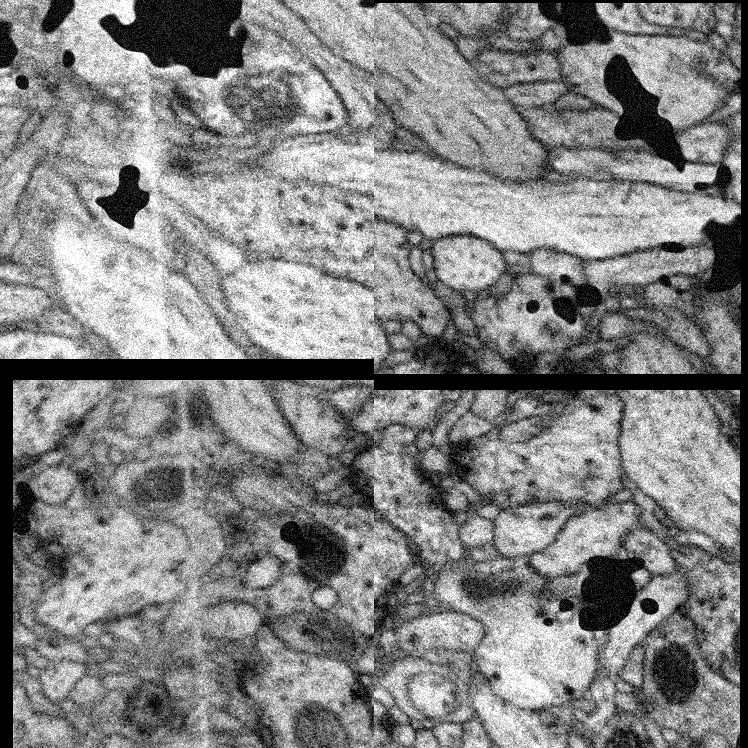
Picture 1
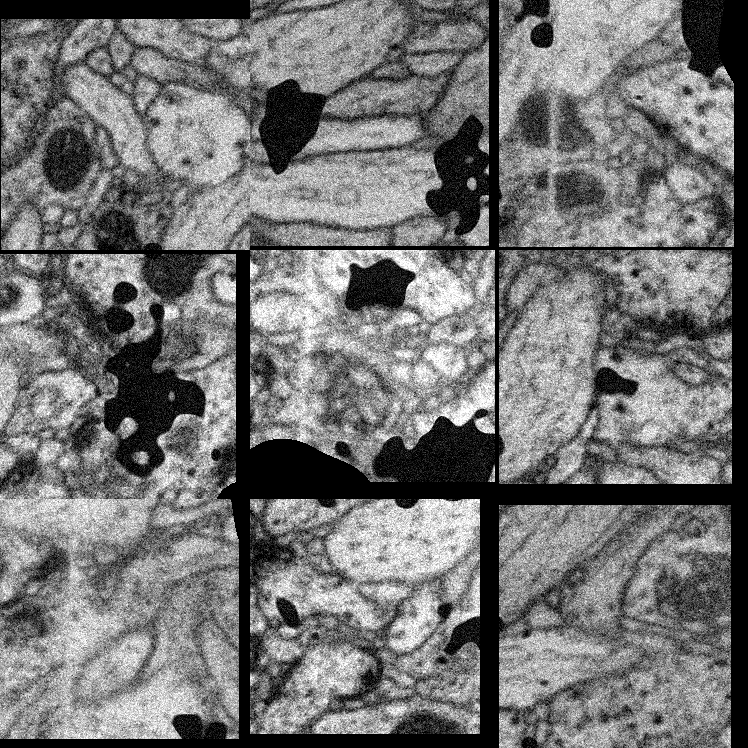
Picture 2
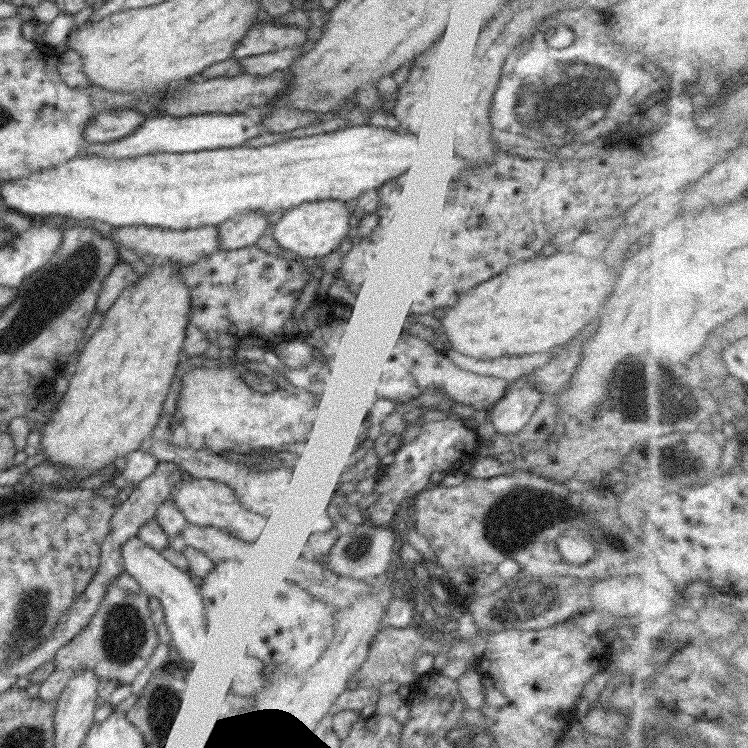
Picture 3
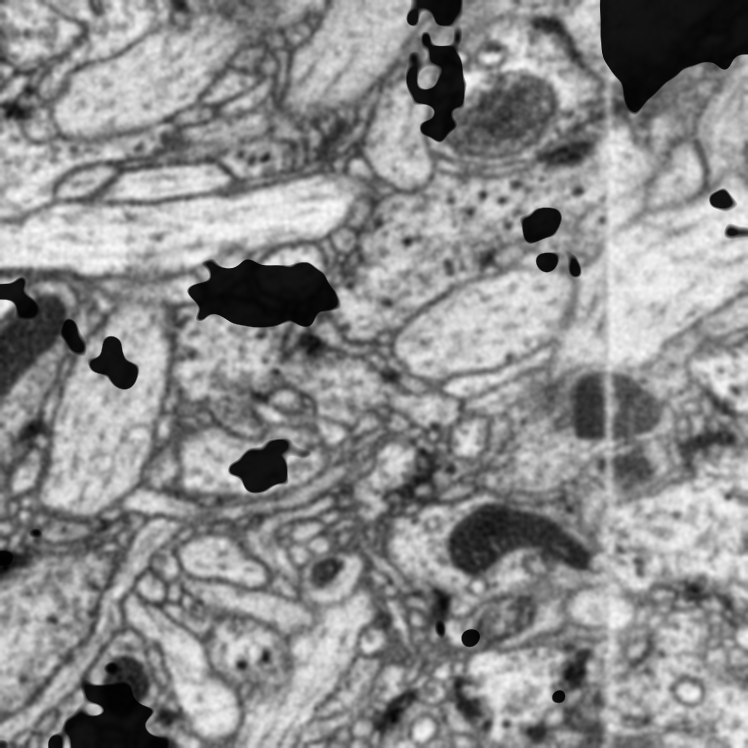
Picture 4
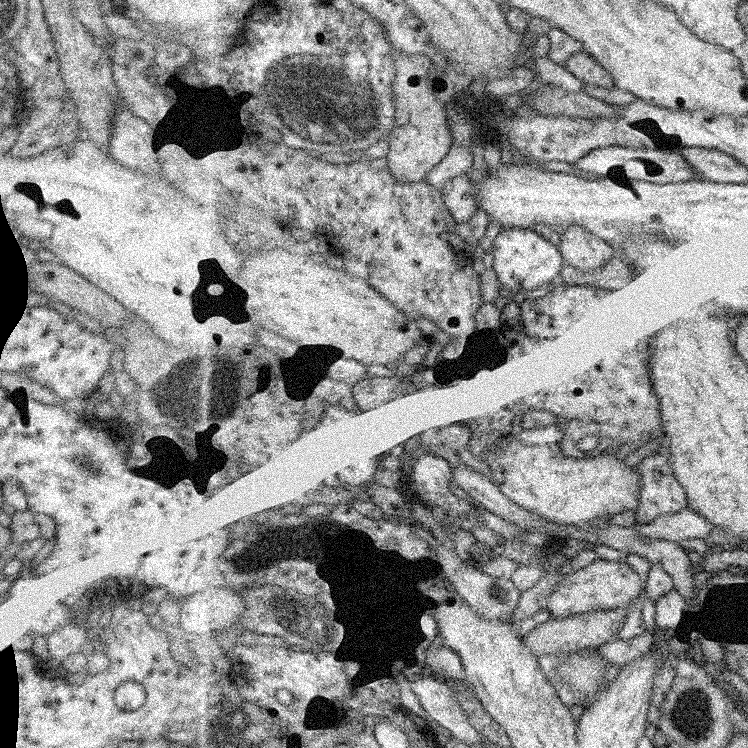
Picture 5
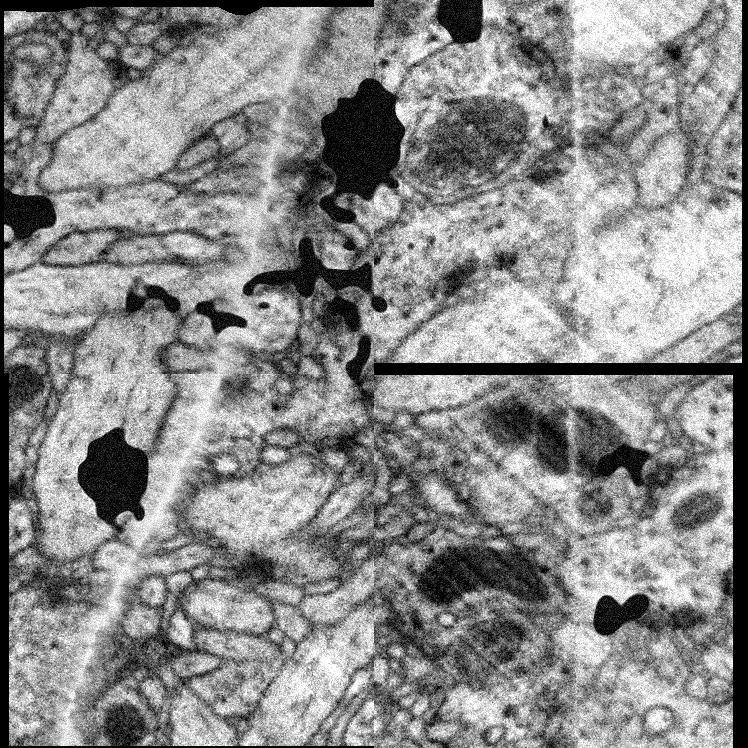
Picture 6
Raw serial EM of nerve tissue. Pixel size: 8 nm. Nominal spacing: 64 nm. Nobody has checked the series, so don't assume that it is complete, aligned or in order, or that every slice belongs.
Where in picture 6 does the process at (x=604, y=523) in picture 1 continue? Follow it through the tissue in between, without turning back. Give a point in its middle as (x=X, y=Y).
(x=220, y=604)

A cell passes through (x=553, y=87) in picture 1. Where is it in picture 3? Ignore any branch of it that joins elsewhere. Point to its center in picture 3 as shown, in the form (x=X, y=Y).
(x=272, y=62)

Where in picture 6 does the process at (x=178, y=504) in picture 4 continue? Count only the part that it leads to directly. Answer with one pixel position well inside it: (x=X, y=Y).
(x=116, y=557)

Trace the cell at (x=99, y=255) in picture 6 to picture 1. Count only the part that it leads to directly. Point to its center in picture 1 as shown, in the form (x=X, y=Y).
(x=707, y=144)

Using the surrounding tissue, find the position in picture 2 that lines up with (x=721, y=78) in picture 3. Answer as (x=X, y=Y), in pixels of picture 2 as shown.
(x=115, y=548)

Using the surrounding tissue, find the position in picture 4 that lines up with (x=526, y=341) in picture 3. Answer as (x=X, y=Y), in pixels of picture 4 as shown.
(x=477, y=361)

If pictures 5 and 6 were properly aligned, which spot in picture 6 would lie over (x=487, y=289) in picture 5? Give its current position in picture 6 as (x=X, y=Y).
(x=308, y=348)

